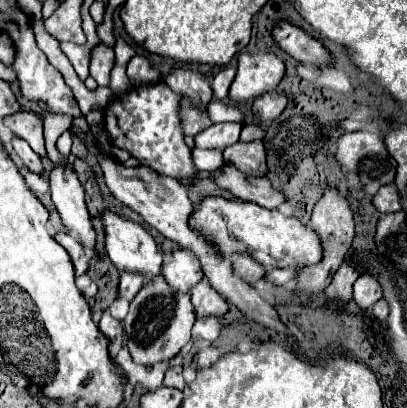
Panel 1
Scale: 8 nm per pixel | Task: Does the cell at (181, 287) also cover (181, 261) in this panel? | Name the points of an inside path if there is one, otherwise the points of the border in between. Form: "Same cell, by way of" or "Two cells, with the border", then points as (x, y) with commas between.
Same cell, by way of (182, 274)

